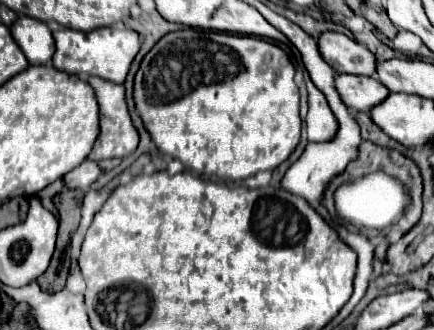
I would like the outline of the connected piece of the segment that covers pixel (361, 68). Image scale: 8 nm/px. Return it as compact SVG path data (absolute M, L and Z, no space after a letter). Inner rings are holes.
M339 32L321 34L319 52L323 60L339 74L375 78L375 64L377 64L375 54L345 34Z

